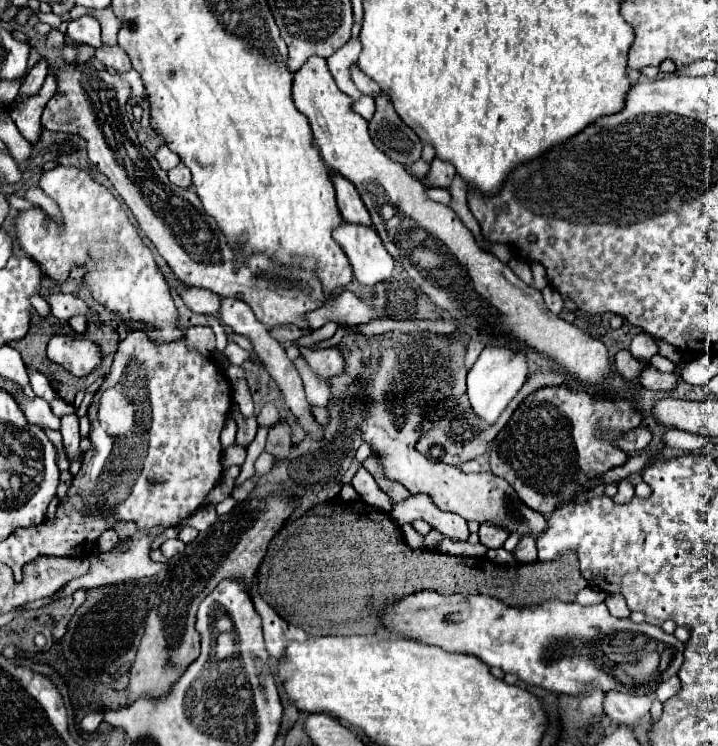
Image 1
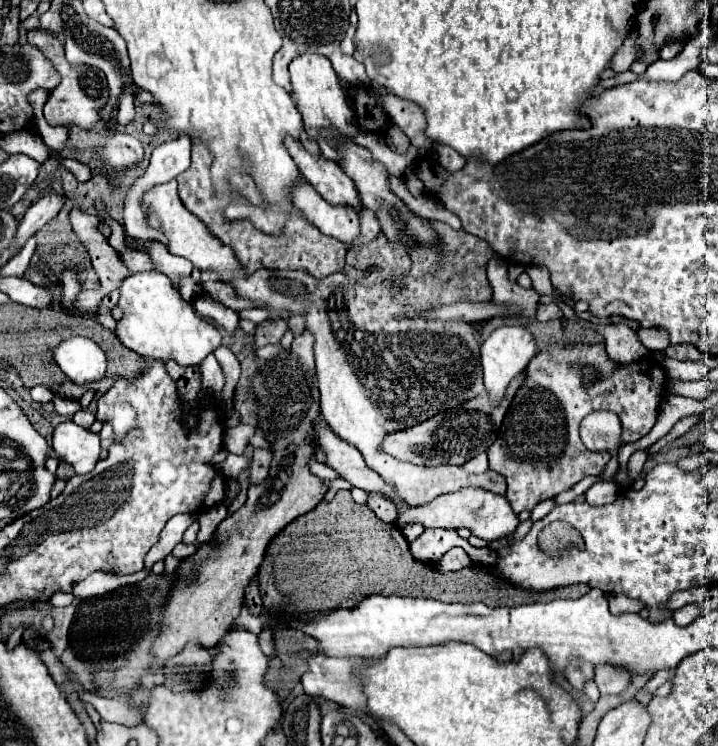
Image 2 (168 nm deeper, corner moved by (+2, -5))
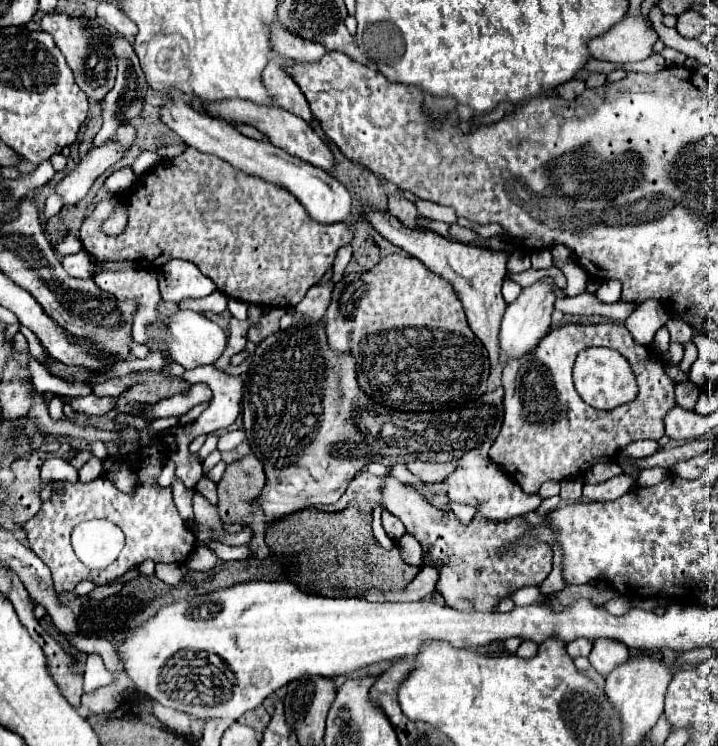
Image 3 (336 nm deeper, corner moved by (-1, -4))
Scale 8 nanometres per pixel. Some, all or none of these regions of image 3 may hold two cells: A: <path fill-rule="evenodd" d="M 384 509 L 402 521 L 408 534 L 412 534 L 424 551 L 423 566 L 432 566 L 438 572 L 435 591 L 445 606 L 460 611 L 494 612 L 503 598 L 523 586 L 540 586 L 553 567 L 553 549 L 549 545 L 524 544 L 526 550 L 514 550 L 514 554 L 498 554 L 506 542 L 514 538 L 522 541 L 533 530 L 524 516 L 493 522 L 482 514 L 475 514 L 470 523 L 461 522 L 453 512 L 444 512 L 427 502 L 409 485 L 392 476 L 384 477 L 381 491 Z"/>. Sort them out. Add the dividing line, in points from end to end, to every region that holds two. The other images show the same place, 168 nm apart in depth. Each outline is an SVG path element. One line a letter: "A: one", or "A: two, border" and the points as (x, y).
A: one

